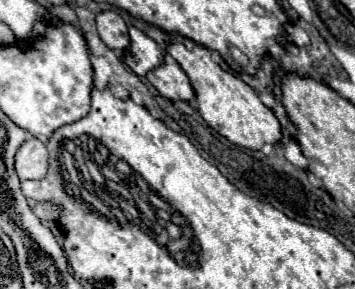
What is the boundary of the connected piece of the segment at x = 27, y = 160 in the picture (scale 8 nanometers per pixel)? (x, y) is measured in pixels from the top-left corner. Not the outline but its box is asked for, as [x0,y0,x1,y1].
[16,138,48,180]

